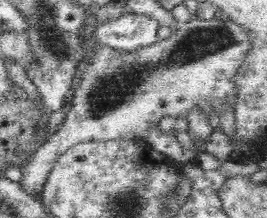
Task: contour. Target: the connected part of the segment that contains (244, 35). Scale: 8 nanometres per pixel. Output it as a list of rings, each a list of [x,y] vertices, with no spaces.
[[[193,19],[181,25],[167,40],[160,40],[138,53],[121,53],[106,45],[97,46],[94,57],[88,65],[80,69],[78,83],[69,98],[69,107],[63,122],[29,158],[23,168],[20,179],[20,190],[29,197],[42,199],[44,186],[49,178],[54,164],[64,155],[72,145],[84,141],[104,141],[104,139],[142,139],[146,129],[160,121],[166,113],[168,115],[184,115],[192,107],[200,105],[209,115],[211,107],[220,110],[220,104],[229,100],[234,101],[234,82],[230,80],[232,73],[236,73],[248,54],[250,36],[242,26],[232,23],[232,20],[222,22],[214,19],[202,21]]]

